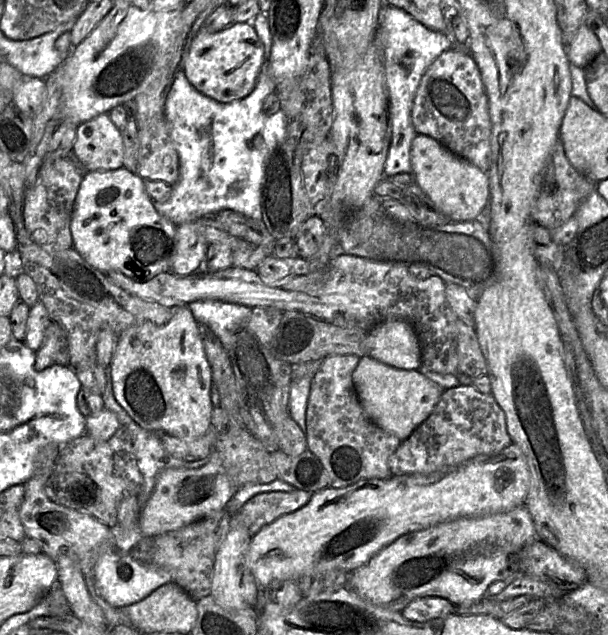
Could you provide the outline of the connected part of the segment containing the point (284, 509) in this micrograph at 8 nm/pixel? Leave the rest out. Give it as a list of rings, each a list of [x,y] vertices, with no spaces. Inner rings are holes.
[[[295,489],[292,492],[261,493],[248,500],[239,510],[240,518],[250,534],[255,535],[280,516],[297,511],[312,497],[311,492]]]

